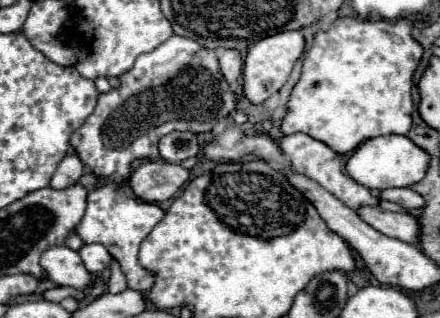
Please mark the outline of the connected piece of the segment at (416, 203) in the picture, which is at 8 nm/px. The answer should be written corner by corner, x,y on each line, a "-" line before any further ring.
388,188
388,190
382,190
378,198
396,202
404,210
416,210
416,208
424,206
424,198
420,194
416,194
412,188

